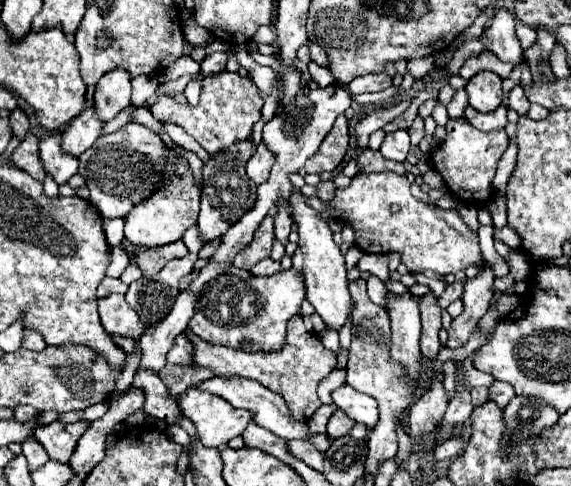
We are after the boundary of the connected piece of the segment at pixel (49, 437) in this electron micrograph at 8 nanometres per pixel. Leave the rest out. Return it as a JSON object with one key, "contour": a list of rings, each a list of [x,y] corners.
{"contour":[[[51,422],[49,426],[37,428],[33,436],[47,450],[51,460],[65,464],[65,462],[69,462],[75,446],[77,446],[77,438],[81,438],[85,428],[89,428],[89,422],[75,422],[75,424]]]}

